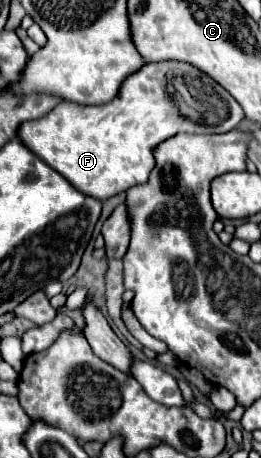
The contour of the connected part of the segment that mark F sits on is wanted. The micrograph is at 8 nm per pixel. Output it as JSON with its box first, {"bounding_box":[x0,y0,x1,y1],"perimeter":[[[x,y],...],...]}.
{"bounding_box":[18,61,244,201],"perimeter":[[[160,61],[160,63],[146,63],[138,71],[134,71],[132,77],[126,77],[118,95],[104,105],[84,107],[74,103],[60,103],[44,117],[24,121],[22,127],[18,129],[18,139],[36,157],[42,157],[46,165],[50,165],[62,177],[66,177],[66,181],[72,183],[72,187],[76,187],[80,193],[104,201],[134,185],[142,185],[148,179],[150,169],[154,167],[152,149],[158,143],[166,141],[168,137],[186,131],[196,135],[226,133],[232,131],[242,119],[244,111],[240,103],[210,75],[202,73],[200,69],[184,61]]]}

